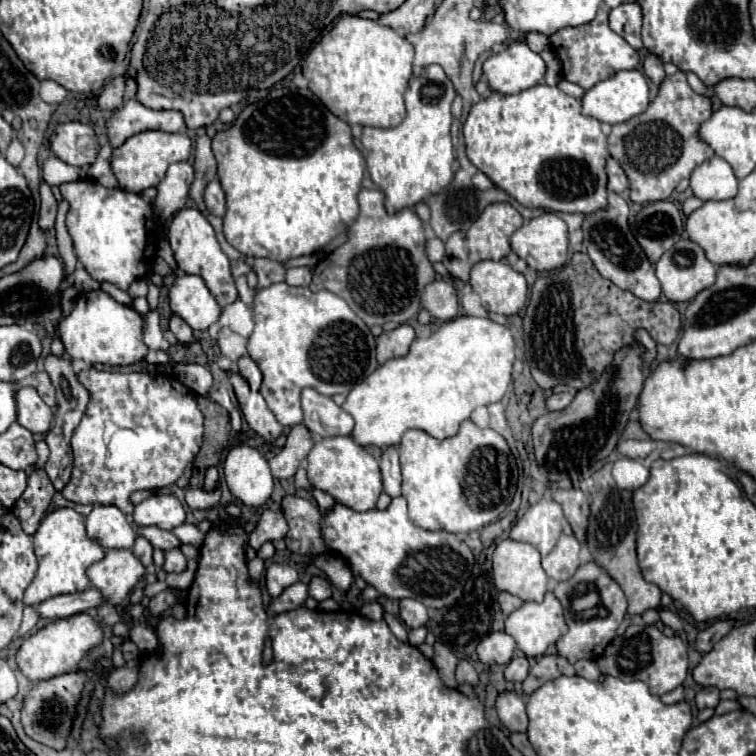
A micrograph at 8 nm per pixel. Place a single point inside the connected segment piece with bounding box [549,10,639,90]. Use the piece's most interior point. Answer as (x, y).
(590, 53)

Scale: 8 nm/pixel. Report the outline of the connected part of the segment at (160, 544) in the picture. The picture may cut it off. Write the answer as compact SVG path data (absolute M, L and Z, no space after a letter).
M139 528L139 534L145 536L153 548L161 548L161 550L173 550L173 548L179 548L181 546L181 540L169 532L169 530L161 530L161 528Z

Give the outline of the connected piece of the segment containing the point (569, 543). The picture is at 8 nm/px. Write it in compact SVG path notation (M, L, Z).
M561 534L557 546L543 558L543 570L547 572L547 576L557 582L569 580L579 568L579 550L581 544L575 536Z

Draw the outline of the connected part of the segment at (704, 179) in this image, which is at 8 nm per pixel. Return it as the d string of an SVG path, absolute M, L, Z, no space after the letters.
M713 156L693 170L691 190L701 200L729 200L737 194L737 178L723 158Z

